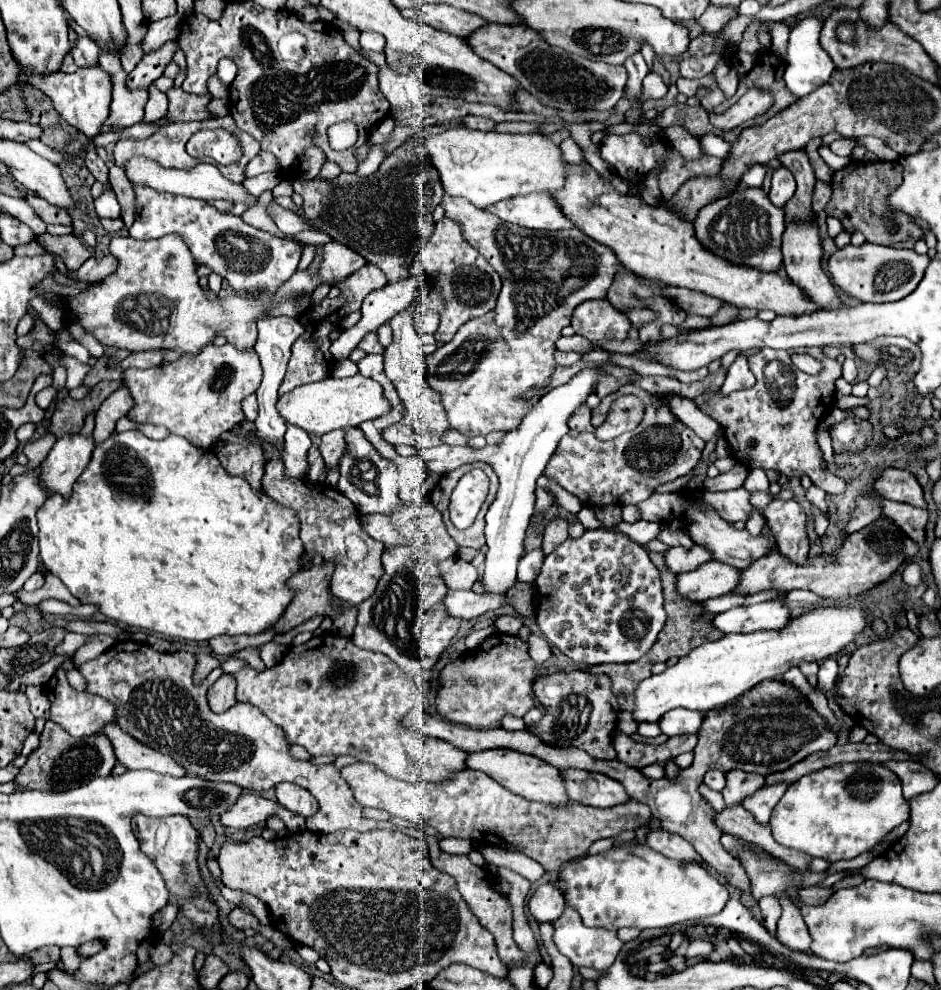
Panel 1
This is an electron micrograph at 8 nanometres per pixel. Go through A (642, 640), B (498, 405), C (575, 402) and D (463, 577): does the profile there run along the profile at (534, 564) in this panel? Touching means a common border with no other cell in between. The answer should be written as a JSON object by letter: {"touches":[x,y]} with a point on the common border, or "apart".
{"A":{"touches":[540,570]},"B":"apart","C":{"touches":[517,566]},"D":"apart"}

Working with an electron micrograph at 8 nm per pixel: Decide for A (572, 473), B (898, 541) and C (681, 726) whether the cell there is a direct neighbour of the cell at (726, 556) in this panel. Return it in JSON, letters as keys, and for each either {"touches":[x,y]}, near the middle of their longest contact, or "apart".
{"A":{"touches":[644,499]},"B":{"touches":[757,559]},"C":"apart"}

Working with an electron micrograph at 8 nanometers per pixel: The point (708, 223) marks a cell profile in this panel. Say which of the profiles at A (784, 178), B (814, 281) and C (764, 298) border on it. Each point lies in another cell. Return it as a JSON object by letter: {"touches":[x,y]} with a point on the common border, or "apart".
{"A":{"touches":[773,203]},"B":{"touches":[780,244]},"C":{"touches":[726,259]}}

